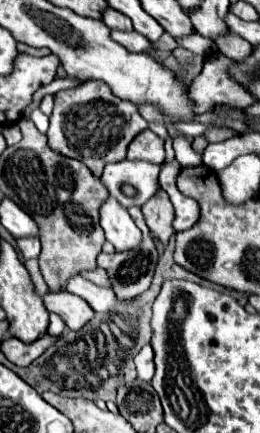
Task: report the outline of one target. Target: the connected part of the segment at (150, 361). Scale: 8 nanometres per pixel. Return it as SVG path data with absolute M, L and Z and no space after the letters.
M146 344L134 358L136 362L136 368L138 368L138 378L144 380L144 382L150 382L152 376L154 376L154 352L152 352L152 346Z

